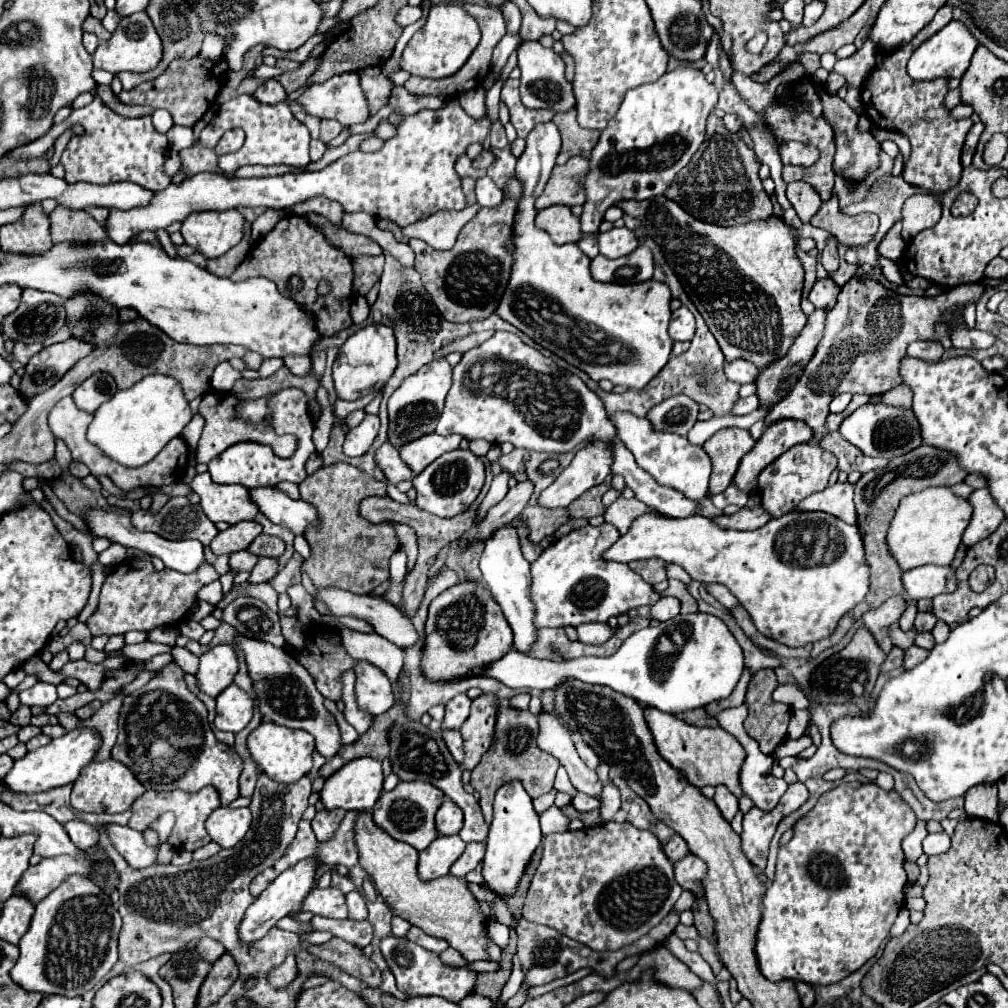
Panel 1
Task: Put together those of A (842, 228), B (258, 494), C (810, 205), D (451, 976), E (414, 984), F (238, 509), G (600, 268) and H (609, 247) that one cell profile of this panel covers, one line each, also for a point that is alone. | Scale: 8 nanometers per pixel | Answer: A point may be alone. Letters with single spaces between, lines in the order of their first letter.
A
B
C
D E
F
G
H

